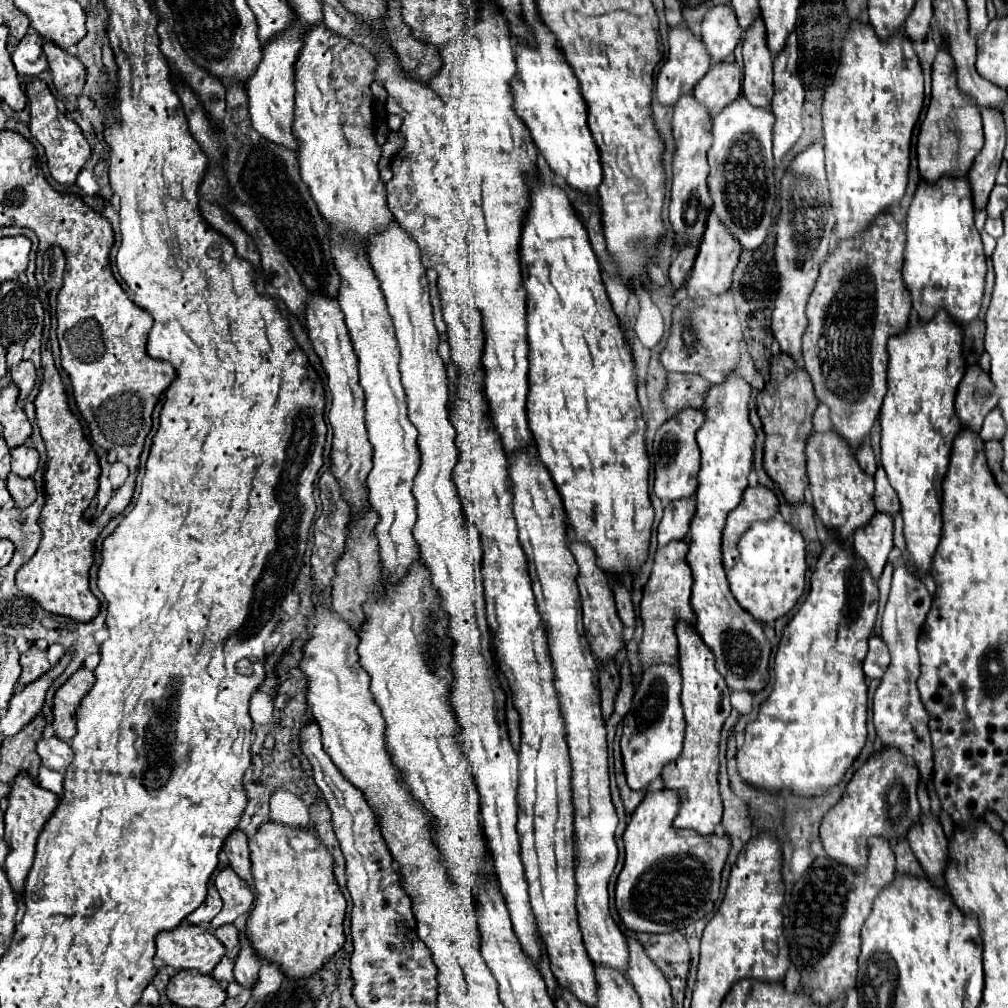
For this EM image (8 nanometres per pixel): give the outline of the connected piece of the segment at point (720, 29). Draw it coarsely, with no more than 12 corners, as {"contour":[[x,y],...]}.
{"contour":[[728,6],[702,20],[702,42],[712,64],[724,62],[740,42]]}

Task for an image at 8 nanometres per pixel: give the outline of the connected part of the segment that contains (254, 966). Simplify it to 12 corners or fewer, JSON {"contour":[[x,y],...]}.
{"contour":[[240,930],[234,982],[250,988],[258,980],[260,960]]}

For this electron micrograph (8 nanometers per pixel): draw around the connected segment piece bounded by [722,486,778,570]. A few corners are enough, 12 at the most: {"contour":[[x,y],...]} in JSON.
{"contour":[[764,486],[746,488],[722,532],[724,570],[738,558],[736,544],[756,520],[778,512]]}

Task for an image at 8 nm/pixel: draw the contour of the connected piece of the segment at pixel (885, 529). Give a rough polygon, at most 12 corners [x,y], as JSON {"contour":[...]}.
{"contour":[[876,512],[856,530],[854,554],[880,578],[892,548],[892,518]]}

